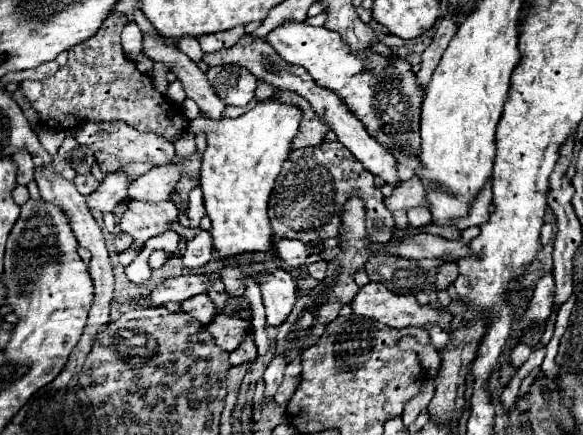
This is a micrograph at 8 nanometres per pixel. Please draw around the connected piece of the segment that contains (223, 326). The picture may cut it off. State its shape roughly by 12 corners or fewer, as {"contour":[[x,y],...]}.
{"contour":[[219,316],[205,330],[233,352],[253,332],[249,320]]}

